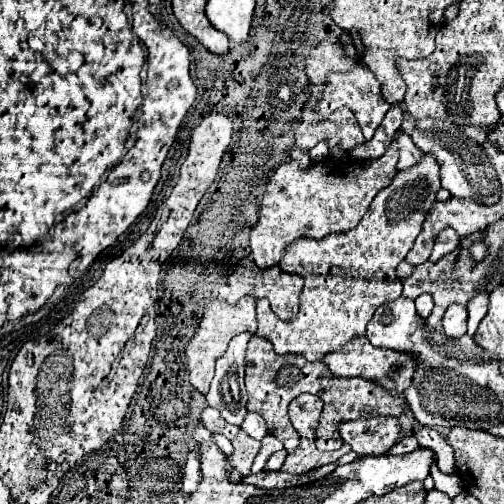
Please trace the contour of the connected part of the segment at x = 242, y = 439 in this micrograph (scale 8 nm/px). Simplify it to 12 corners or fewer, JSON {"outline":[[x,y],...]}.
{"outline":[[244,430],[232,440],[228,462],[242,476],[260,450]]}

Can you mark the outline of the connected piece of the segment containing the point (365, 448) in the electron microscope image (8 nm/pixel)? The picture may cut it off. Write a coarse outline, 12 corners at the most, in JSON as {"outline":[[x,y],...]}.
{"outline":[[392,416],[340,424],[360,458],[384,456],[400,426]]}

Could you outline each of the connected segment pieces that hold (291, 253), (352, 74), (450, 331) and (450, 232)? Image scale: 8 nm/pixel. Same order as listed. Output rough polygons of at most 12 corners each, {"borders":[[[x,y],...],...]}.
{"borders":[[[430,154],[398,172],[348,232],[300,238],[304,278],[280,320],[256,301],[276,354],[322,360],[402,296],[398,264],[440,190]],[[350,34],[338,42],[358,66],[330,72],[312,110],[328,118],[336,108],[354,112],[370,140],[390,104],[362,64]],[[462,304],[446,308],[444,334],[458,338],[467,333]],[[452,228],[438,234],[430,262],[454,252],[460,236]]]}

